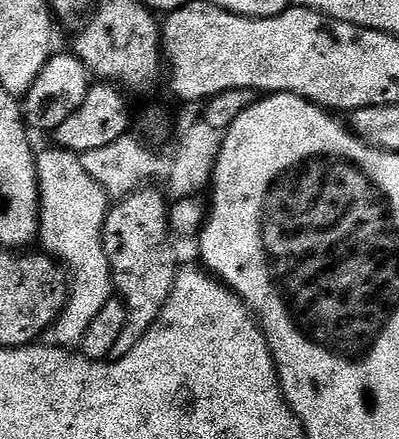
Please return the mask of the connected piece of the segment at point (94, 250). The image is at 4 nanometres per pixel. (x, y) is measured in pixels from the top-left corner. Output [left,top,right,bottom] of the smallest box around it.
[36,149,113,352]

